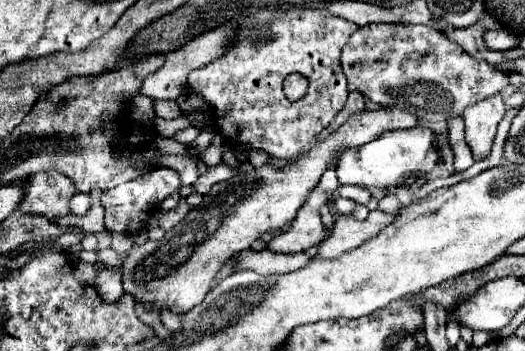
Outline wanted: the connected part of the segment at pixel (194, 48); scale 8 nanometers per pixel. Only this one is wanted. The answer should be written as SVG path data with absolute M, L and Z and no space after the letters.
M224 24L218 30L212 30L208 34L200 34L196 38L192 38L188 44L180 46L178 50L168 52L164 56L164 64L142 82L140 94L148 96L152 100L164 100L164 98L176 100L180 96L180 92L186 90L186 78L188 78L188 74L192 70L198 70L200 66L206 66L208 62L214 62L220 54L224 54L226 46L234 40L234 32L236 32L236 26L234 24Z

